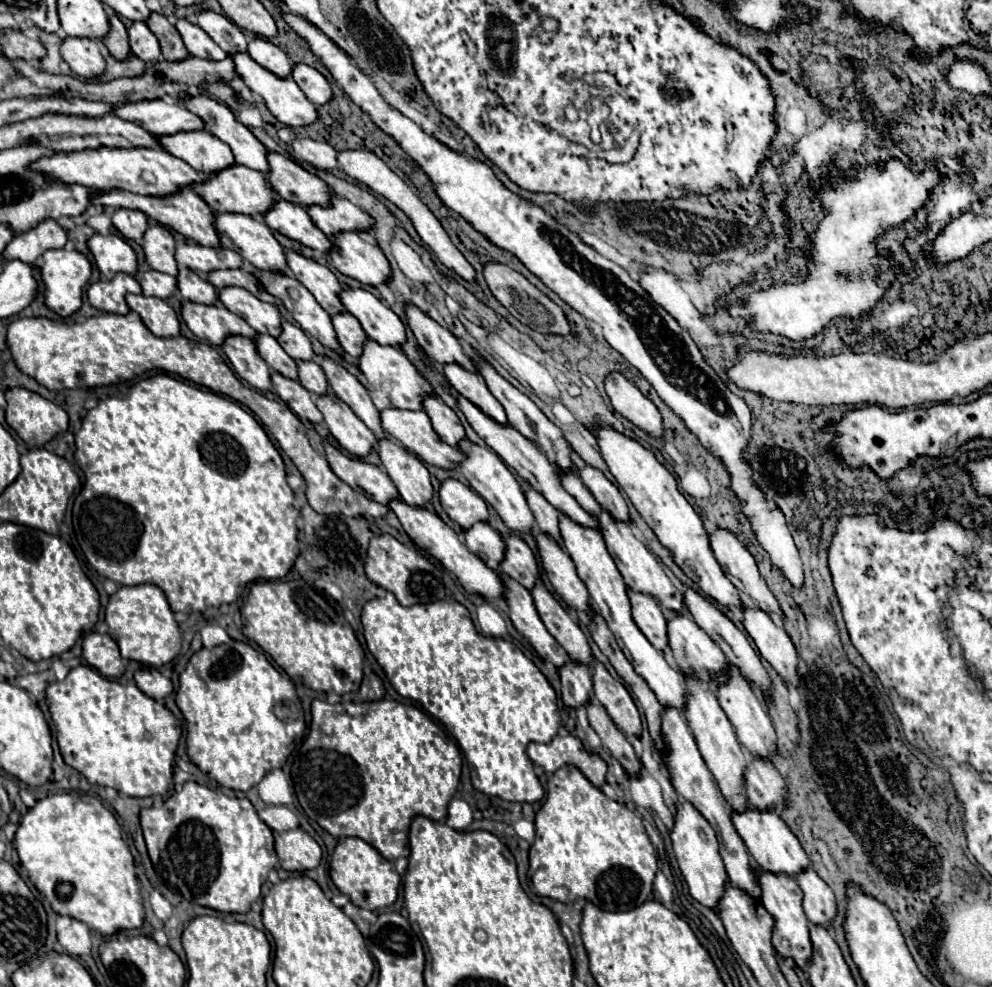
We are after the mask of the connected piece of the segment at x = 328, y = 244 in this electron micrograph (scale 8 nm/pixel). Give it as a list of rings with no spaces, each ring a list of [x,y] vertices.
[[[280,199],[264,215],[264,223],[270,229],[274,229],[310,249],[322,251],[326,257],[332,251],[332,245],[334,245],[332,239],[326,237],[324,233],[320,233],[320,229],[316,229],[314,221],[308,217],[308,211],[300,205],[292,205],[292,203]]]

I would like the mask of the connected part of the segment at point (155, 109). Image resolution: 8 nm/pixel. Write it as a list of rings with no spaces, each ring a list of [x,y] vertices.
[[[156,99],[156,101],[140,101],[140,103],[126,103],[116,107],[114,111],[120,119],[132,121],[146,129],[156,137],[174,135],[180,131],[204,131],[204,121],[196,117],[192,111],[184,109],[178,101],[170,99]]]

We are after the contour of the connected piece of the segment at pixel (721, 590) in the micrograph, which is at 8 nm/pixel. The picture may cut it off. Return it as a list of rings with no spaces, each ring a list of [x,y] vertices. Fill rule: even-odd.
[[[598,429],[596,433],[600,455],[604,457],[610,473],[620,483],[636,511],[642,515],[642,519],[648,523],[648,527],[656,533],[658,541],[674,555],[674,563],[686,573],[688,579],[692,579],[700,591],[716,601],[722,607],[742,607],[740,595],[736,593],[736,587],[730,583],[730,579],[724,575],[720,563],[716,561],[708,533],[702,525],[702,519],[694,511],[694,507],[686,501],[686,497],[678,491],[676,479],[658,463],[652,451],[644,449],[638,441],[624,437],[612,429]]]

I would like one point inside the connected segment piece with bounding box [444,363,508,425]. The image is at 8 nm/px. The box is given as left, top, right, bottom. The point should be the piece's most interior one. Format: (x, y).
(471, 386)

